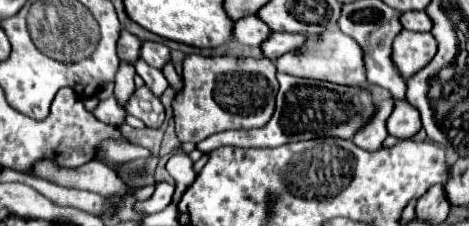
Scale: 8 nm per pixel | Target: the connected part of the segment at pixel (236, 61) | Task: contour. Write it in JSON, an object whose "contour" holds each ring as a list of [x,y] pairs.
{"contour":[[[191,54],[183,62],[185,88],[173,100],[175,132],[181,142],[201,142],[215,132],[229,128],[261,128],[269,122],[279,90],[275,64],[267,58],[199,56]]]}

